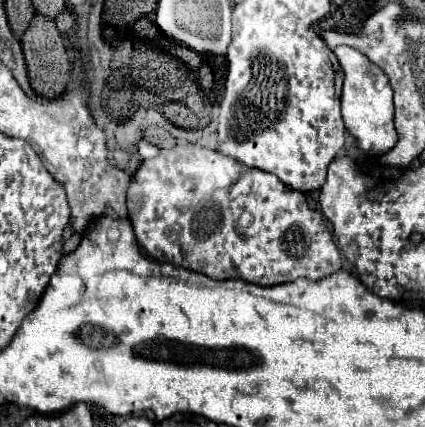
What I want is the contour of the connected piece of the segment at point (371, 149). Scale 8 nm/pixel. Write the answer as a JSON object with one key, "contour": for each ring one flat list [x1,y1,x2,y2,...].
{"contour":[[336,47,334,55,338,57,344,71,344,87,342,87,342,117,346,129,356,137,358,149,366,157,386,155,396,143,398,133,394,127,394,105,392,105,392,89,384,71,370,63,366,55,352,47]]}

